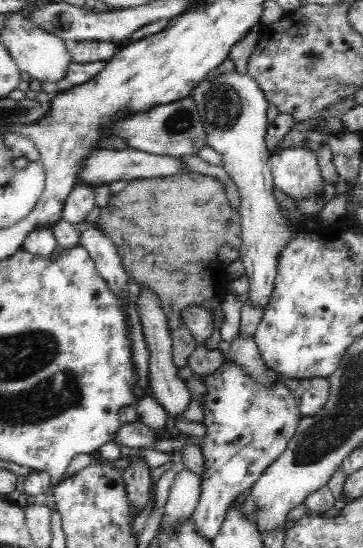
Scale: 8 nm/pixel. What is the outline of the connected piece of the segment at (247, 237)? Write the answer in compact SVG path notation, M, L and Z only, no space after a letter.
M234 70L218 76L214 81L203 80L197 88L191 91L191 99L196 103L198 114L202 119L202 124L206 128L208 136L208 146L216 152L221 153L224 159L223 169L228 173L232 182L238 187L241 202L239 214L241 215L242 228L242 246L239 250L239 259L244 265L244 276L248 280L248 290L246 292L246 304L252 308L262 308L263 313L269 304L276 277L276 257L280 251L291 241L293 231L286 224L284 216L280 214L276 199L272 193L273 178L269 165L269 151L266 147L265 135L267 132L267 105L264 92L258 88L249 74L240 75Z

